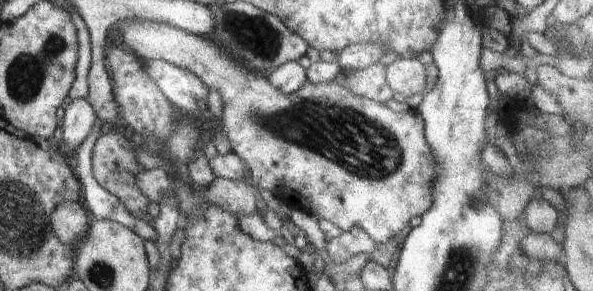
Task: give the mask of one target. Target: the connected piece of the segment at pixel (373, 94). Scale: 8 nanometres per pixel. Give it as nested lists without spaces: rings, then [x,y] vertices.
[[[378,63],[358,70],[341,68],[335,81],[346,90],[376,100],[380,104],[386,104],[394,95],[386,82],[386,66]]]

